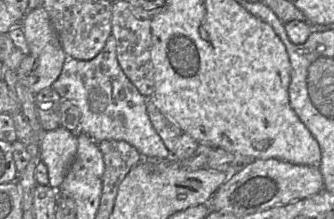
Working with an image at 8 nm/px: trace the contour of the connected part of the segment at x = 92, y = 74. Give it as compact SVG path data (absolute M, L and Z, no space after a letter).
M113 35L108 37L104 48L91 60L78 60L67 56L59 77L51 87L62 99L70 101L80 109L79 130L96 143L103 140L125 141L132 145L143 159L149 160L167 160L172 155L152 126L147 113L146 98L131 83L118 63Z

